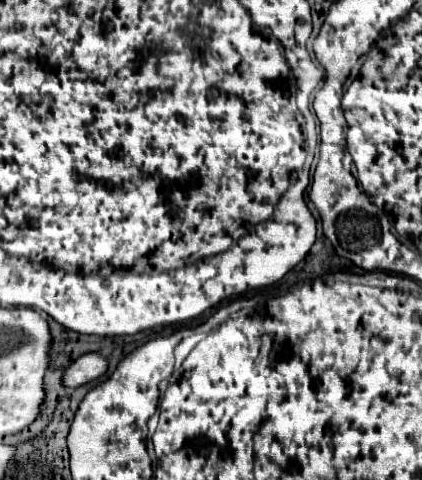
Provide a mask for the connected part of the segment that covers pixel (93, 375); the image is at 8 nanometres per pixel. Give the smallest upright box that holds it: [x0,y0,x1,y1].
[64,354,108,388]

